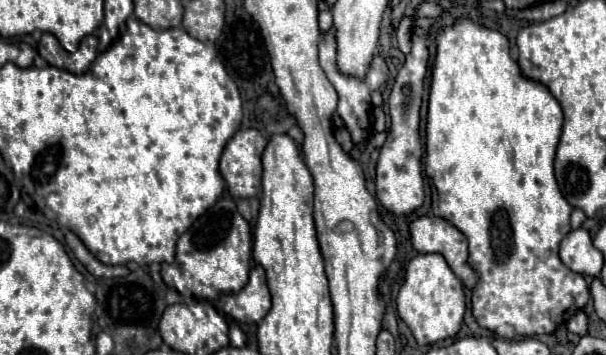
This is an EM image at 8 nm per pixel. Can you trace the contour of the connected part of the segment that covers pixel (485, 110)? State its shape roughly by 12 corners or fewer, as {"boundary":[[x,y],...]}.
{"boundary":[[501,32],[437,36],[433,216],[471,314],[553,334],[589,300],[553,160],[563,112]]}

